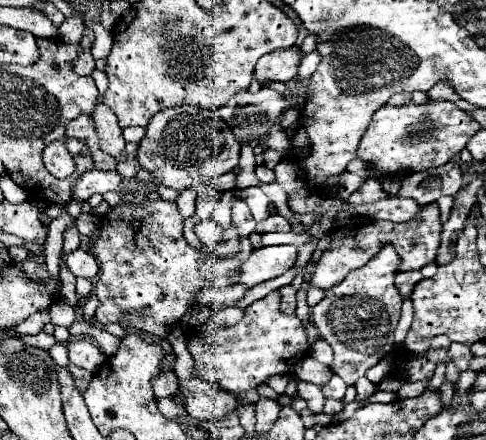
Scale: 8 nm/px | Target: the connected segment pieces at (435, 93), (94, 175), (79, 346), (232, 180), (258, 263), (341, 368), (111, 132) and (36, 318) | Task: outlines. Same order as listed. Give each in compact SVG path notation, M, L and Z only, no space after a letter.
M438 83L428 91L430 99L448 99L448 101L456 101L454 97L460 97L452 87L448 87L446 83Z
M90 171L90 173L84 173L82 179L78 179L78 183L74 183L73 187L73 199L87 201L90 196L95 193L104 194L108 191L118 191L118 185L120 185L122 177L112 171L112 173L104 173L104 171Z
M72 341L68 345L68 359L72 365L96 373L104 365L106 355L90 341Z
M233 170L231 172L228 172L216 179L216 181L212 181L212 183L216 183L218 187L222 190L229 190L236 186L236 175L237 170Z
M276 245L276 247L262 247L256 249L240 267L240 277L236 283L244 285L246 289L252 289L254 285L274 279L282 273L286 273L292 263L296 261L296 255L292 253L290 245Z
M384 245L374 259L370 259L364 267L350 271L340 285L326 291L328 295L312 307L312 319L320 337L332 343L334 349L330 371L342 377L346 385L354 385L358 377L366 375L370 367L394 349L394 329L404 301L394 285L398 265L400 257L394 247Z
M96 103L94 111L90 113L96 133L98 133L98 145L104 153L116 157L120 153L124 153L124 137L122 137L122 129L118 125L116 115L104 105L104 103Z
M38 311L34 315L30 315L26 321L18 323L12 327L12 333L16 333L18 337L24 337L24 335L36 335L42 331L42 327L46 325L46 311Z

